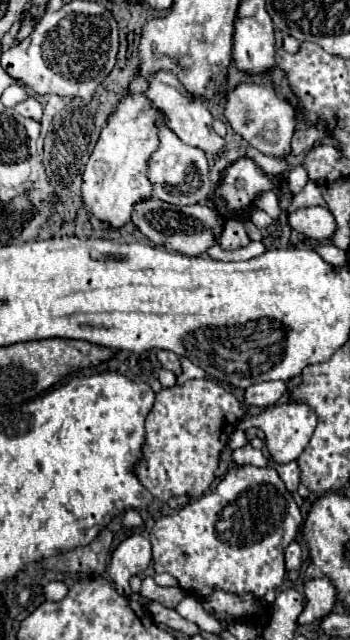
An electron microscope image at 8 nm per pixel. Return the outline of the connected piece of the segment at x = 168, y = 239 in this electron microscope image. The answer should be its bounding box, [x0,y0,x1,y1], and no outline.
[132,199,222,255]

